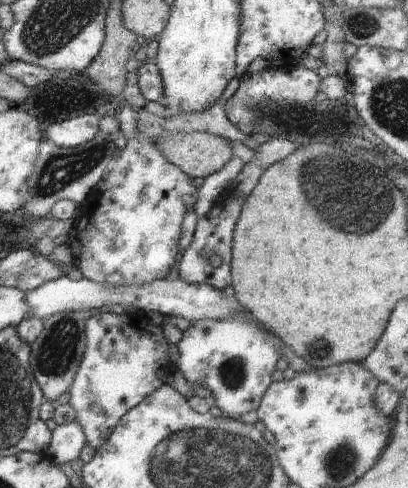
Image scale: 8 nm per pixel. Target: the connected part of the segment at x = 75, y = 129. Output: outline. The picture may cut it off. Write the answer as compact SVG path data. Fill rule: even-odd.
M95 114L80 115L50 126L45 138L50 139L56 148L71 149L91 141L99 131L101 117Z

